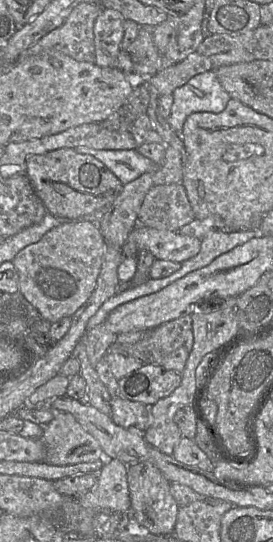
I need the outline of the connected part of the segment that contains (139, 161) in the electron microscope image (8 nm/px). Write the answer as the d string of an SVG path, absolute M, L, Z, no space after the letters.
M79 146L74 148L81 154L89 154L103 162L124 185L144 173L154 172L158 165L141 155L136 149L98 150Z

